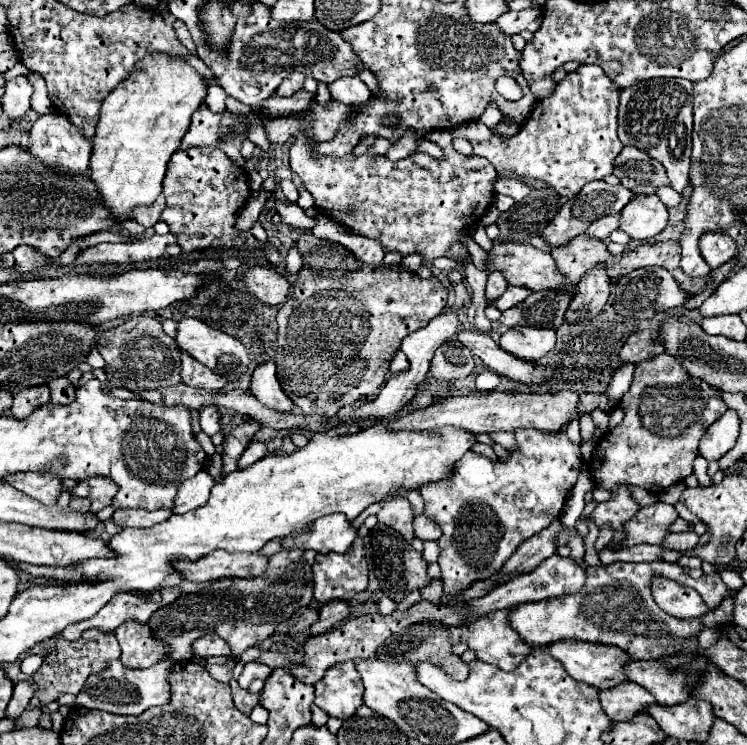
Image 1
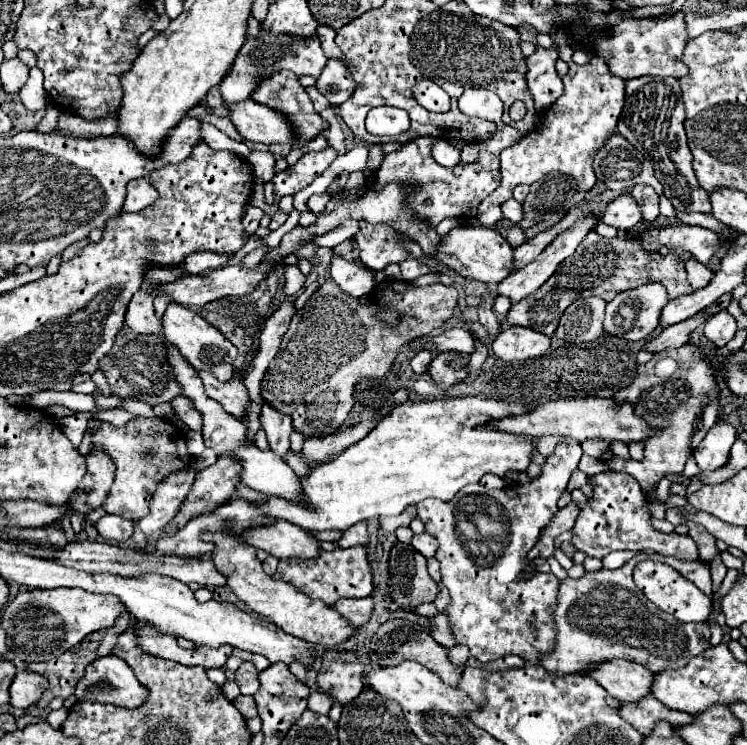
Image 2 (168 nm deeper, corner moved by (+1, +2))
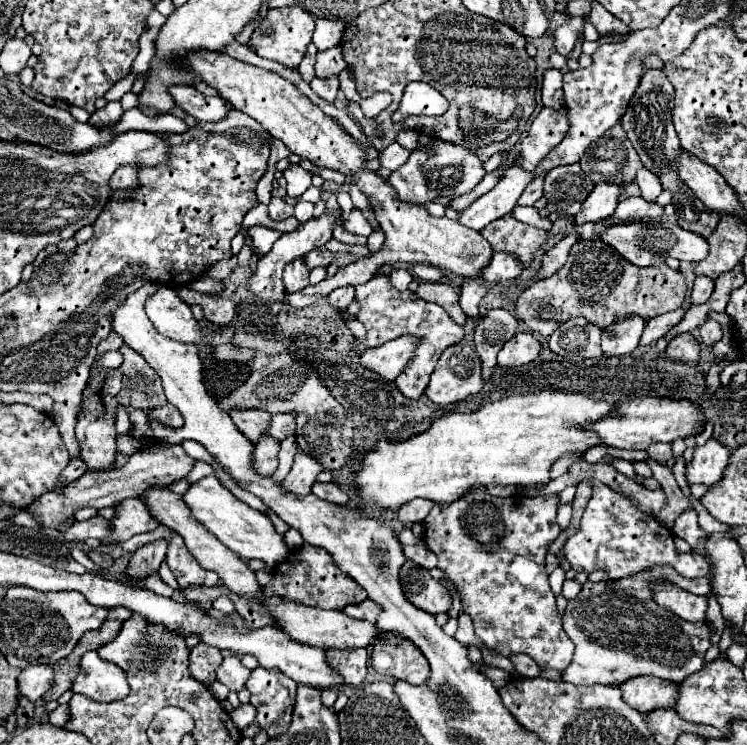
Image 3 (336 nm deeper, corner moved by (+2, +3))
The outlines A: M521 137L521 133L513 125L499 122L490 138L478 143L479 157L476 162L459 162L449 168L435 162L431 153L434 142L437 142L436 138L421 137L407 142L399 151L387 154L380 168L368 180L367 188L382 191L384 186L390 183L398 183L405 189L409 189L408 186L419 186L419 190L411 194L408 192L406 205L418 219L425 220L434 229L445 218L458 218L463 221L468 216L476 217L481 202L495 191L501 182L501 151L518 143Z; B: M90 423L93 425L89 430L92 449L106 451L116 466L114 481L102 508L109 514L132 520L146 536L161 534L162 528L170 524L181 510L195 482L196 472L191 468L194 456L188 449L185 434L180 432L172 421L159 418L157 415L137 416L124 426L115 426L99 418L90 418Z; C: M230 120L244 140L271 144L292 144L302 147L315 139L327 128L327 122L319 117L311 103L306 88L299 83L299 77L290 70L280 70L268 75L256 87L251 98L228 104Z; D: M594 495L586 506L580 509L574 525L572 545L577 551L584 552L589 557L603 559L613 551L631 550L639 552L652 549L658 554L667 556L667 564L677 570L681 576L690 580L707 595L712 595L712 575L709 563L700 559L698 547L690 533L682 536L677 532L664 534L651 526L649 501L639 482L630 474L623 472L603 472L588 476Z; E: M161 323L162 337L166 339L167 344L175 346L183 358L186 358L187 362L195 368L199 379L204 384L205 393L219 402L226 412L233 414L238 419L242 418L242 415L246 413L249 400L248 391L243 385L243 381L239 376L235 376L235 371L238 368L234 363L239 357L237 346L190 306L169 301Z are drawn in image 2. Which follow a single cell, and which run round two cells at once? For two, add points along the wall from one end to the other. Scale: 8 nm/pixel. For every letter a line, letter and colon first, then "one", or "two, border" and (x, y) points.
A: one
B: two, border (190, 468), (169, 473), (158, 484), (151, 494), (148, 513), (137, 524)
C: two, border (251, 99), (259, 101), (268, 107), (278, 109), (289, 118), (297, 133), (293, 145)
D: two, border (667, 556), (670, 555), (684, 560), (699, 559)
E: two, border (197, 371), (201, 369), (209, 371), (219, 380), (234, 377)

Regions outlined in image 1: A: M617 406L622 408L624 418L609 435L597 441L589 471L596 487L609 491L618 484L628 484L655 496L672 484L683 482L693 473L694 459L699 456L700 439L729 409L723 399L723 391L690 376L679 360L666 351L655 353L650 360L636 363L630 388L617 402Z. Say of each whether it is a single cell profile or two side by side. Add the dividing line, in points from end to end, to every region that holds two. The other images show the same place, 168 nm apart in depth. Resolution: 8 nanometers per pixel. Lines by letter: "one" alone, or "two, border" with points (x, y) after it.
A: one

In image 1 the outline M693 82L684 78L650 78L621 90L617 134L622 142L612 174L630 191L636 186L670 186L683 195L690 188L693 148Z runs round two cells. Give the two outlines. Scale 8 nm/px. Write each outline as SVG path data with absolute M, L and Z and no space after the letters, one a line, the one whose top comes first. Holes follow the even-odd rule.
M650 78L621 90L617 116L618 139L623 146L644 151L665 168L670 188L683 195L690 188L693 148L693 82L684 78Z
M633 146L622 147L620 154L613 160L612 174L620 180L620 185L630 191L636 186L659 188L669 185L664 166Z

